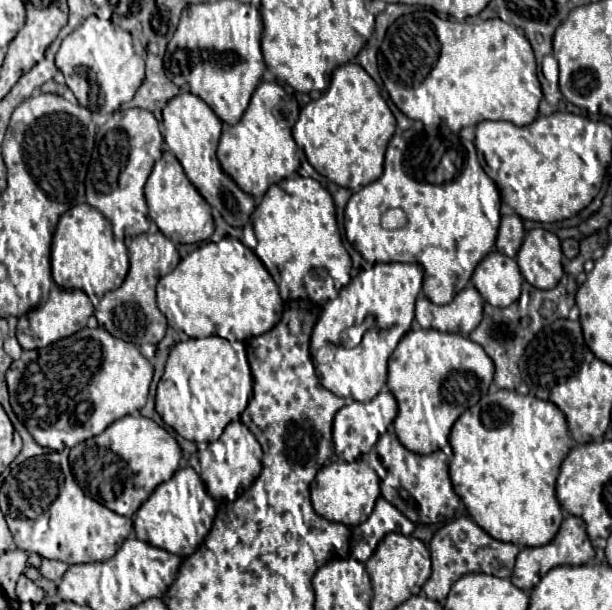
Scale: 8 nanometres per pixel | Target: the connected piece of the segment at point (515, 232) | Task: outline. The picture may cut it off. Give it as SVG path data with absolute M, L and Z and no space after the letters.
M503 215L497 235L497 249L507 257L515 257L523 245L525 227L519 215Z

